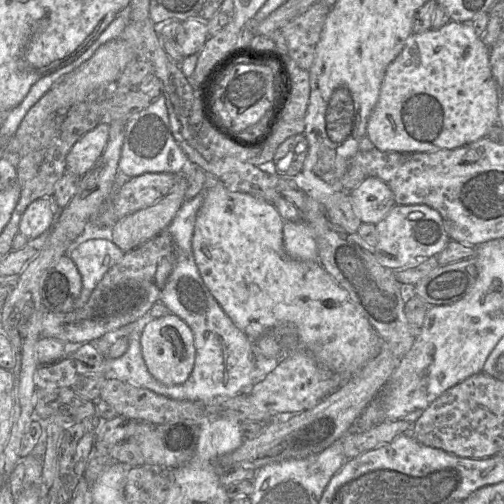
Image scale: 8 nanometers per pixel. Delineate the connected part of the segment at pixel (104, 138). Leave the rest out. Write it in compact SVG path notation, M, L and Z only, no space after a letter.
M101 121L82 136L66 157L66 171L83 176L102 155L109 140L109 121Z

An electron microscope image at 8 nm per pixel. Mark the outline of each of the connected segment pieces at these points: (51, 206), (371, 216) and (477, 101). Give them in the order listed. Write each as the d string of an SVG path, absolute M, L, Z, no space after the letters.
M51 198L36 199L22 215L19 232L28 240L40 236L53 227L60 210Z
M366 177L349 196L362 223L377 224L396 205L390 187L377 177Z
M451 20L439 29L408 37L402 52L386 69L378 101L367 122L367 137L381 151L455 149L485 138L492 127L499 125L500 93L491 71L490 49L471 25Z

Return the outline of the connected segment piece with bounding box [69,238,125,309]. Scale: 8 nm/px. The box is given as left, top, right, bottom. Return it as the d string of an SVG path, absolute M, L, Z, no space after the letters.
M106 238L79 240L69 250L69 256L82 277L82 290L74 304L74 309L85 305L96 285L106 272L123 258L124 254L125 252L111 239Z

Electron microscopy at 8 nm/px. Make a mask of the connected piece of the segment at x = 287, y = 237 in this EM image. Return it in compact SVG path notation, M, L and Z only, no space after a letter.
M303 219L284 222L283 241L290 257L302 261L318 261L315 233Z

